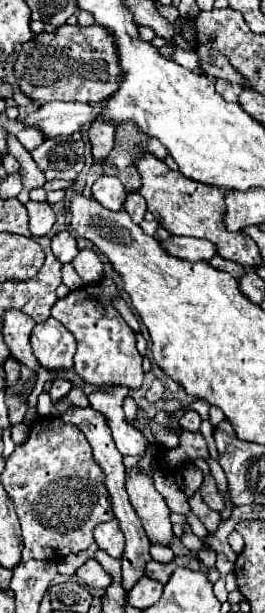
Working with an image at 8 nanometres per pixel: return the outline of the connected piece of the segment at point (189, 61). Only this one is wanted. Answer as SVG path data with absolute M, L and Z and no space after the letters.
M173 38L165 40L165 44L169 44L169 46L175 48L171 58L175 58L177 64L181 64L181 66L185 66L185 68L189 68L189 70L193 70L193 72L199 74L199 64L197 64L197 58L195 58L195 52L193 50L183 50L179 44L175 44Z

